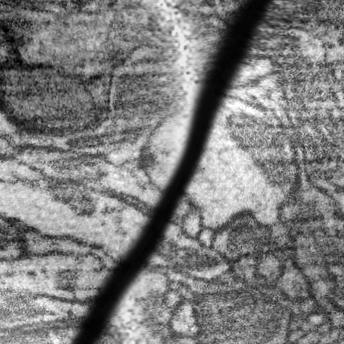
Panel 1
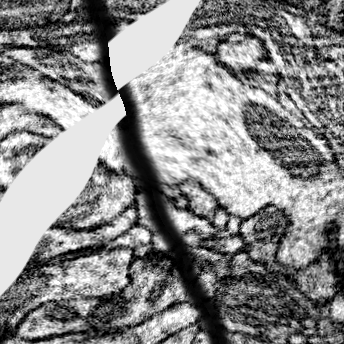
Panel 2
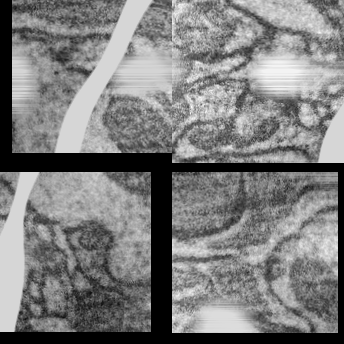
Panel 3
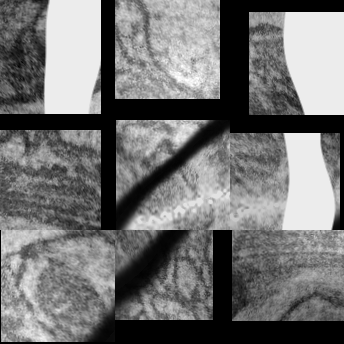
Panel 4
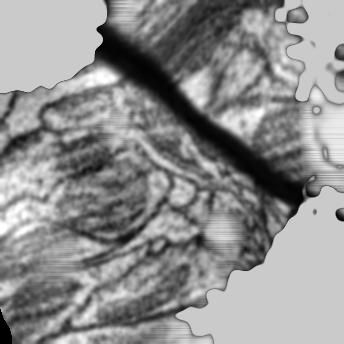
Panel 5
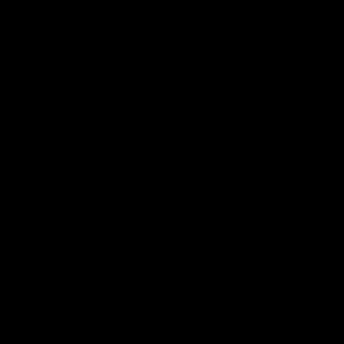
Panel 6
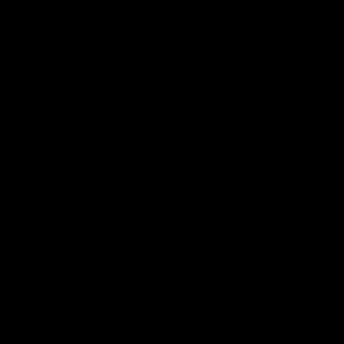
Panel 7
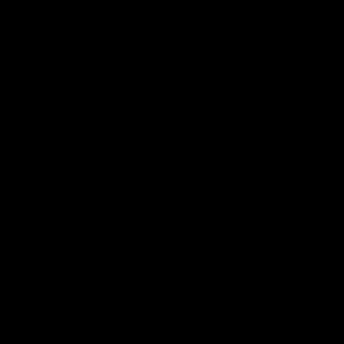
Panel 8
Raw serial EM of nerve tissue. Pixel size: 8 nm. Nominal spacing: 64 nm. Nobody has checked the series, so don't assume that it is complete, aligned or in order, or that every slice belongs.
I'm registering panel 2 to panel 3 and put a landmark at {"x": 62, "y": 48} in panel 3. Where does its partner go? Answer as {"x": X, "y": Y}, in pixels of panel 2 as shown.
{"x": 204, "y": 50}

